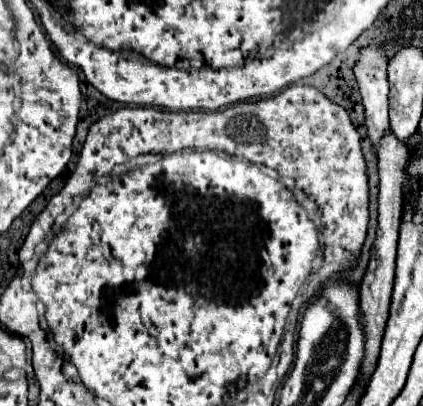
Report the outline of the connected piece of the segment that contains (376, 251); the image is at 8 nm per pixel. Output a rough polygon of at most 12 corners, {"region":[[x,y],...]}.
{"region":[[391,132],[379,152],[379,224],[361,310],[363,378],[387,324],[403,212],[407,146]]}

